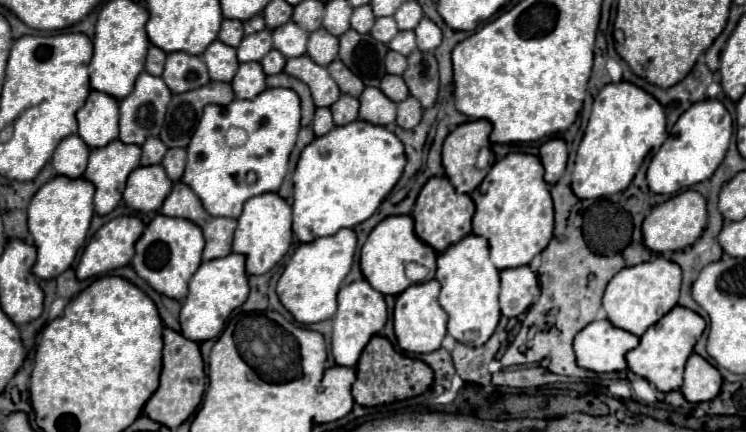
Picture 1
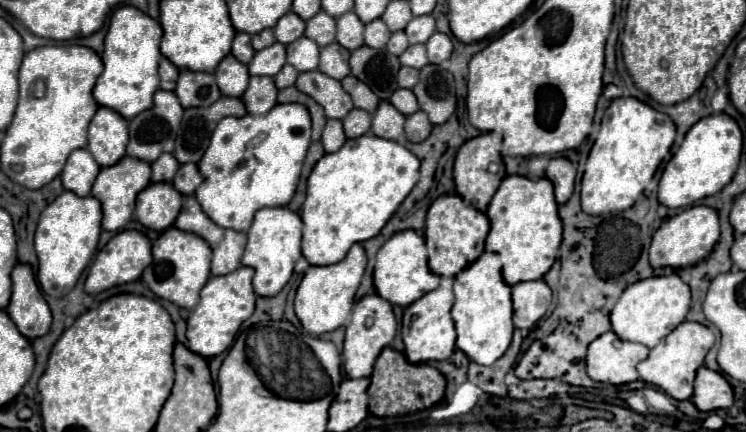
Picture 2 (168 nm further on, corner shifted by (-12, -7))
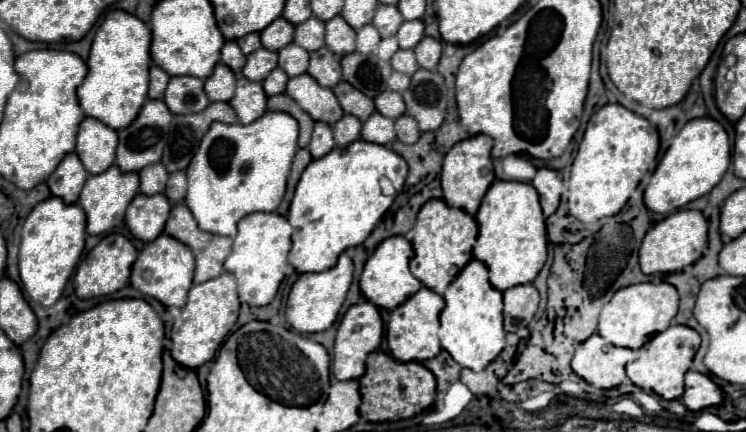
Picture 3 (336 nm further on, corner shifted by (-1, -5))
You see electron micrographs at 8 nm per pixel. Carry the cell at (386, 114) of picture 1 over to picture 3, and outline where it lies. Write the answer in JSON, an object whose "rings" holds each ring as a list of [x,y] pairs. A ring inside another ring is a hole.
{"rings":[[[373,113],[373,117],[369,117],[369,121],[363,123],[363,131],[361,137],[369,143],[377,143],[377,145],[389,145],[395,141],[395,129],[393,129],[393,119],[383,117],[381,113]]]}

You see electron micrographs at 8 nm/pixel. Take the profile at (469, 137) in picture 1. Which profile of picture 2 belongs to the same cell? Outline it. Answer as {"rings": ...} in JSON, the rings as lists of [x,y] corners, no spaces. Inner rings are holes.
{"rings":[[[482,133],[474,139],[468,139],[456,153],[456,163],[454,163],[454,183],[456,183],[456,193],[466,201],[472,203],[472,207],[476,207],[478,211],[486,211],[492,195],[496,193],[500,181],[504,175],[492,175],[488,173],[488,165],[490,161],[500,163],[500,145],[502,145],[502,137],[498,133]]]}

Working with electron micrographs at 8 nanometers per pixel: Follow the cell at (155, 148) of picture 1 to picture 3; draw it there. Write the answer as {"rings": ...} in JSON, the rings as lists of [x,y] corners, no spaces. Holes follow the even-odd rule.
{"rings":[[[163,163],[157,165],[149,165],[149,169],[141,169],[139,179],[141,179],[141,193],[143,195],[157,195],[165,191],[167,185],[167,169],[163,167]]]}

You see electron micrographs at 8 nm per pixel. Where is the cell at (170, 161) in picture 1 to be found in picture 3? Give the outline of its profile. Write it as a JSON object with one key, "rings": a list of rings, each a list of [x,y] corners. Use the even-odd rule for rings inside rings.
{"rings":[[[177,171],[177,173],[169,175],[169,183],[167,183],[165,195],[173,203],[183,203],[185,195],[187,195],[187,177],[185,177],[183,171]]]}

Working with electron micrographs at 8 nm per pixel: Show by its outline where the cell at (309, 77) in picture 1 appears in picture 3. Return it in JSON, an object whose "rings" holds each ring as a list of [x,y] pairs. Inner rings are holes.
{"rings":[[[307,73],[301,77],[293,77],[287,81],[287,91],[291,99],[295,99],[303,111],[307,111],[313,121],[323,121],[327,125],[337,123],[345,113],[331,89],[325,89],[313,81]]]}

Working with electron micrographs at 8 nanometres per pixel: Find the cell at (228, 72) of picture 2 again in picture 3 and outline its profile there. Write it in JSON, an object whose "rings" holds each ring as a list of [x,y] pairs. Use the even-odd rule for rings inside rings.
{"rings":[[[217,65],[213,75],[205,79],[205,93],[209,101],[231,101],[235,93],[235,73],[227,65]]]}

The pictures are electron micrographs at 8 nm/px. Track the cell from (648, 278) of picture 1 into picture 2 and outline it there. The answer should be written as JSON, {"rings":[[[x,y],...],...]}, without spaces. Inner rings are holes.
{"rings":[[[672,273],[642,279],[626,287],[610,313],[610,323],[620,339],[636,341],[652,349],[662,337],[666,337],[674,327],[678,327],[686,319],[688,309],[690,309],[690,287],[676,273]]]}

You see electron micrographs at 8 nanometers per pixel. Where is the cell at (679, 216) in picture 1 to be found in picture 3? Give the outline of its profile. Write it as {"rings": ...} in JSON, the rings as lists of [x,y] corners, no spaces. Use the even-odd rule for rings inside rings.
{"rings":[[[693,209],[677,211],[647,231],[641,251],[639,251],[641,271],[645,275],[681,271],[683,267],[695,263],[703,255],[705,245],[707,245],[707,221],[705,221],[703,213],[693,211]]]}

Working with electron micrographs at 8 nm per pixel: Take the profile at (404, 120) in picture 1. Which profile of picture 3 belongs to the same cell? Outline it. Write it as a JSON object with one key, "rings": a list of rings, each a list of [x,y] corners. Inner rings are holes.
{"rings":[[[409,115],[395,119],[395,131],[397,131],[397,139],[403,143],[415,143],[421,137],[421,131],[417,129],[417,121],[413,121],[413,117]]]}

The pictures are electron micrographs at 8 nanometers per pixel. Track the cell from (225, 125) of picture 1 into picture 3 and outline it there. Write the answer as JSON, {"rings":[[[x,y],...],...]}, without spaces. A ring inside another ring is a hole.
{"rings":[[[265,113],[251,125],[225,125],[225,123],[213,123],[211,129],[205,133],[199,151],[191,159],[187,167],[187,181],[189,191],[185,197],[185,205],[191,209],[193,217],[197,219],[197,225],[201,231],[213,233],[213,235],[237,235],[237,223],[249,213],[257,211],[275,211],[285,195],[287,187],[287,175],[291,171],[291,161],[297,153],[297,121],[289,117],[287,113]]]}

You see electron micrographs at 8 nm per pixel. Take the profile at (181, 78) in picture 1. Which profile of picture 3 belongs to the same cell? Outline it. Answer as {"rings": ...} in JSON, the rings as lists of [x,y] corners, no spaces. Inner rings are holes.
{"rings":[[[171,77],[167,91],[165,91],[165,105],[171,113],[187,115],[199,113],[209,105],[205,97],[203,79],[197,77]]]}

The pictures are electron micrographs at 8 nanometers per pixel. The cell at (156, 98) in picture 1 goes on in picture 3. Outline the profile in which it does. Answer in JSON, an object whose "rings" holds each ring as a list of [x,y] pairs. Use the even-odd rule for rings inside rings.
{"rings":[[[147,101],[133,125],[129,129],[119,131],[119,147],[117,147],[117,167],[123,173],[137,173],[151,163],[159,163],[163,149],[169,139],[171,113],[163,101]]]}

